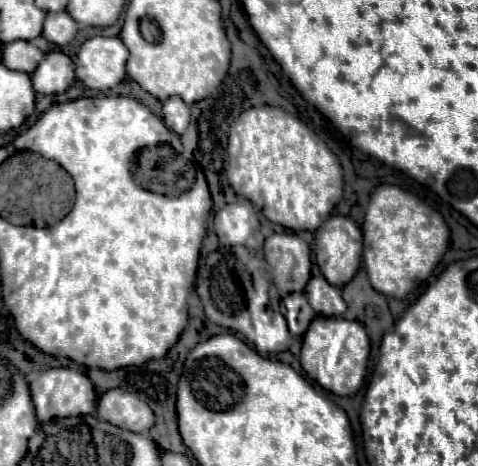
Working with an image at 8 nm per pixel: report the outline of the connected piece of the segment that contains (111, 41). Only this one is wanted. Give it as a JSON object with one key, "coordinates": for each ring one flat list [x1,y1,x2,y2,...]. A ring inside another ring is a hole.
{"coordinates":[[91,37,77,53,75,75,89,89,111,89,125,77,127,57,129,51,119,37]]}

